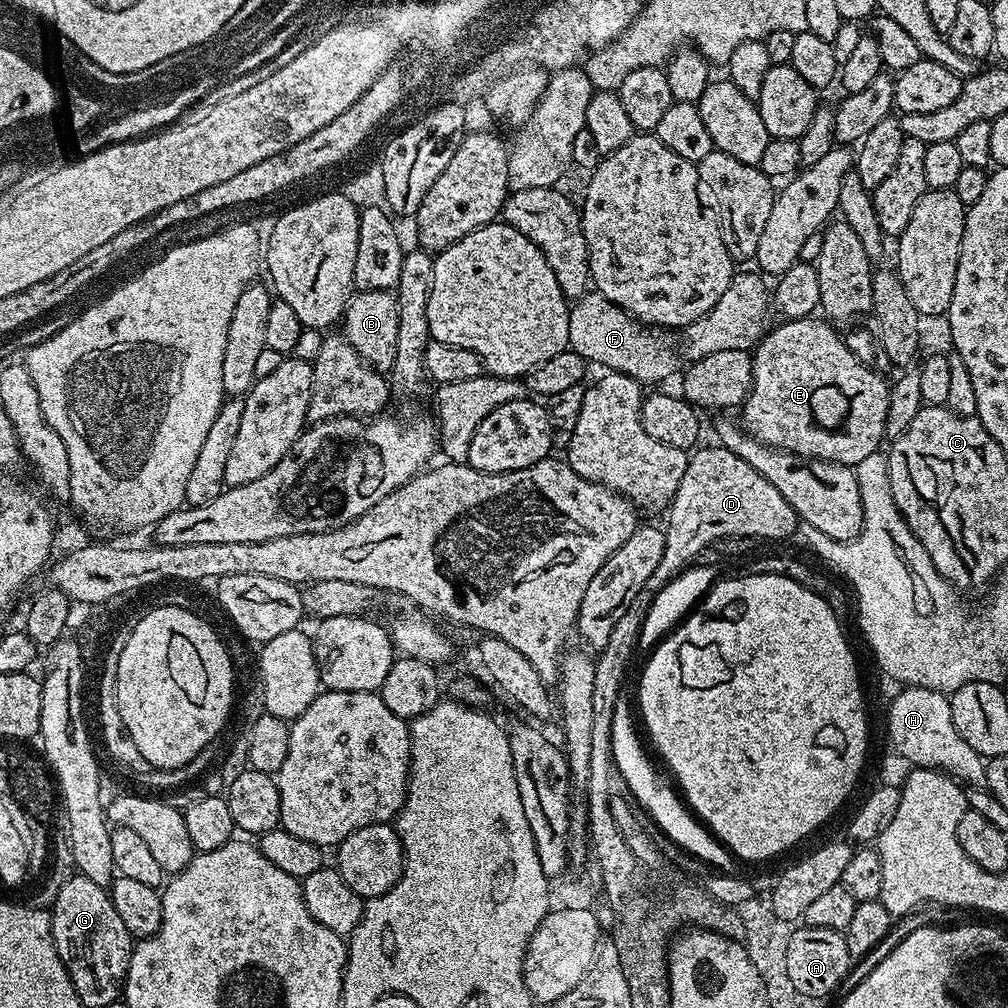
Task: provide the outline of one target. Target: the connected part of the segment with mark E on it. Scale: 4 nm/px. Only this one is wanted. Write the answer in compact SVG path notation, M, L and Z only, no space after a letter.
M816 319L784 320L756 344L754 382L742 405L742 427L771 448L854 466L885 443L890 384L850 352L845 337L827 319Z

